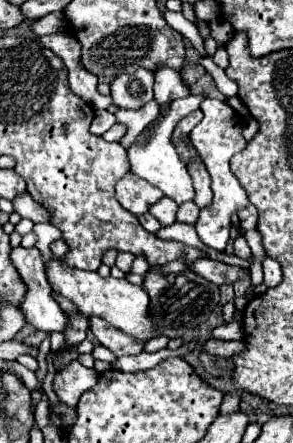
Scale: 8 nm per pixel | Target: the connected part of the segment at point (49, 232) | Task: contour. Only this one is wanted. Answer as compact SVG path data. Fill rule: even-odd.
M46 222L46 224L36 224L36 226L34 226L34 232L36 232L36 236L38 236L36 248L42 250L42 258L44 258L44 264L46 264L46 262L52 258L50 244L60 238L60 230L58 230L56 226L52 226L52 224Z

